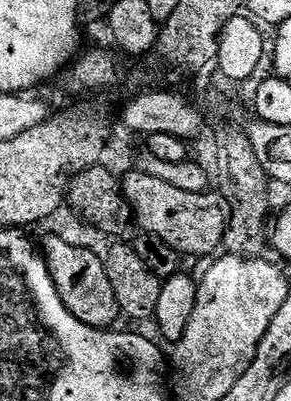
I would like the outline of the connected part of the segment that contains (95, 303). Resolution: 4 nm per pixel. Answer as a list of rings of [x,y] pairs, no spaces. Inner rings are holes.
[[[47,238],[41,242],[41,253],[47,262],[53,284],[57,288],[57,296],[81,320],[81,324],[89,324],[94,330],[106,330],[114,327],[115,321],[121,318],[121,311],[117,304],[117,296],[113,296],[113,284],[109,284],[107,263],[91,250],[83,246],[74,246],[63,238]]]

